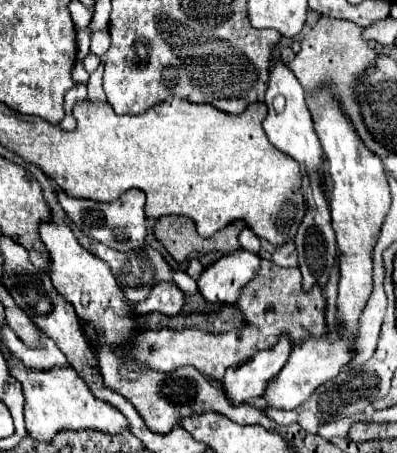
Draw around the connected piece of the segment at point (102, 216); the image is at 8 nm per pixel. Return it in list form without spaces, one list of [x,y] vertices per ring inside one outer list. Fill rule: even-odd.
[[[129,189],[117,201],[111,201],[111,203],[99,203],[99,201],[89,201],[89,199],[73,199],[65,193],[59,193],[57,197],[59,197],[59,203],[65,209],[65,213],[71,217],[71,221],[81,231],[85,231],[91,239],[101,241],[101,243],[105,243],[117,251],[139,249],[145,243],[145,235],[147,235],[145,213],[143,213],[145,195],[139,189]]]

